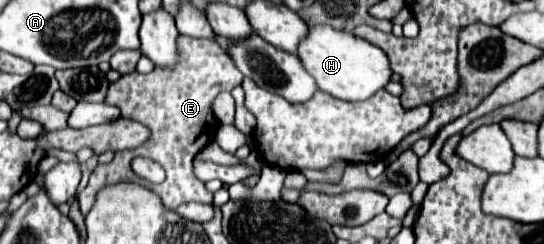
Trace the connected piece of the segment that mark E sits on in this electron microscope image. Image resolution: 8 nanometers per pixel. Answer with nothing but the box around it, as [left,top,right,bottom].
[77,37,243,215]

